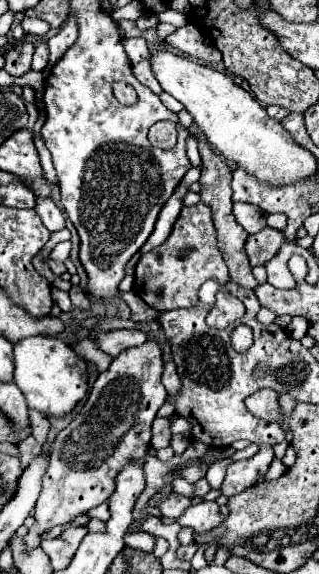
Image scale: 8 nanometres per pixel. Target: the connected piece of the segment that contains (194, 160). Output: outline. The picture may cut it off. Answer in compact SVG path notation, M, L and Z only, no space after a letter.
M189 135L186 140L186 152L187 157L194 166L199 166L201 164L201 158L198 150L198 143L194 136Z

